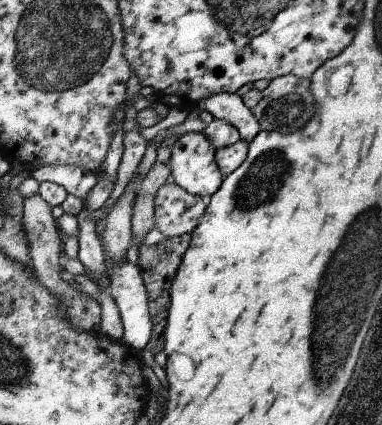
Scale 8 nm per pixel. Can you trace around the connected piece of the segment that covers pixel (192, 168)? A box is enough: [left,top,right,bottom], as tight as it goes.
[168,132,225,197]

